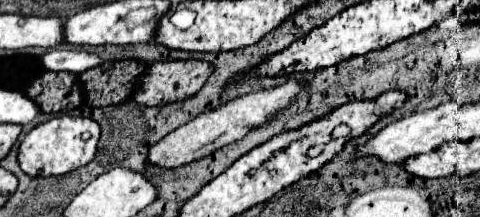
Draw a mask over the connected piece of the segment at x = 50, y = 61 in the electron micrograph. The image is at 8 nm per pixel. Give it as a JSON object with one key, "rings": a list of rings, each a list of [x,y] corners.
{"rings":[[[51,50],[41,58],[41,62],[47,70],[53,70],[53,72],[67,70],[67,72],[81,74],[99,66],[103,58],[87,50]]]}

